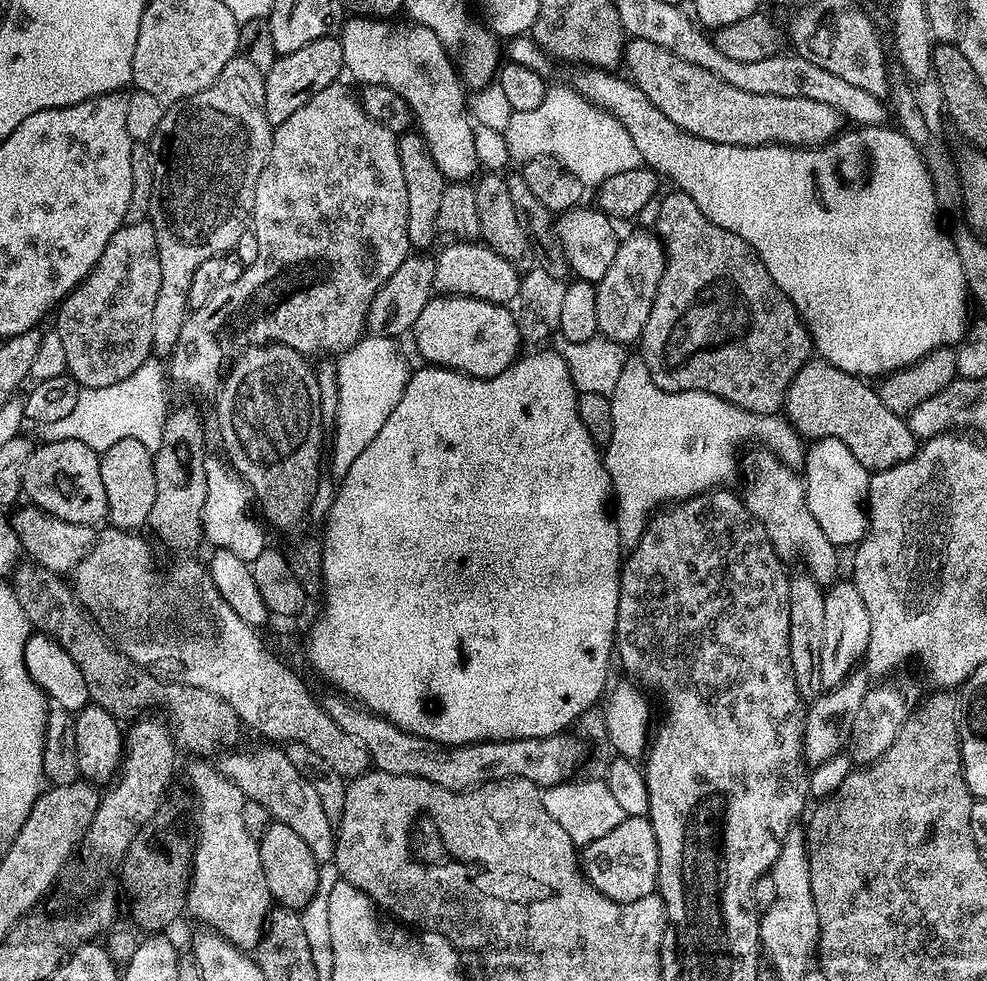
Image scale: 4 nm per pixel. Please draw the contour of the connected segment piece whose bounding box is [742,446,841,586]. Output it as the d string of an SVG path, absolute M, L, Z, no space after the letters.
M752 446L742 456L742 480L743 476L744 488L748 491L742 496L744 505L766 530L772 548L781 561L789 562L795 556L800 556L804 563L801 565L819 584L831 585L841 575L840 556L836 553L839 551L837 545L832 544L826 534L822 534L822 526L814 522L814 514L810 514L801 473L782 463L768 448Z

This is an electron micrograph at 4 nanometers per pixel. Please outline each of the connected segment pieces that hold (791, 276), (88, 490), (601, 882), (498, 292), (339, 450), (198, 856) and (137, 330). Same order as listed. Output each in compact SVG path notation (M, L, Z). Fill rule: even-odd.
M583 66L577 67L573 72L576 73L570 80L571 87L578 94L585 96L590 103L607 109L616 116L618 122L626 128L627 133L634 140L647 167L655 171L660 178L669 176L676 183L673 185L679 191L690 194L690 198L698 202L698 210L702 210L702 214L706 214L710 222L722 226L722 230L730 230L738 234L738 238L746 241L758 254L758 258L762 258L766 270L770 270L770 278L778 282L778 290L782 290L782 294L786 294L786 298L790 298L790 302L799 310L800 318L808 327L808 335L812 337L812 347L818 353L819 359L838 366L838 370L846 370L846 374L851 376L883 378L892 372L897 372L900 368L918 362L927 352L945 346L959 345L967 337L970 327L970 319L968 320L970 293L966 274L962 270L962 262L958 258L954 242L945 231L946 228L940 225L942 211L934 202L935 186L932 185L928 168L924 165L924 157L920 155L914 142L910 142L910 138L906 138L906 134L900 131L899 127L852 126L841 131L839 136L835 136L827 144L807 148L789 148L787 144L763 144L757 148L730 146L703 140L674 126L674 122L670 122L670 118L666 118L666 114L662 114L662 110L658 110L658 106L654 106L654 102L650 102L650 98L646 98L646 94L642 94L641 89L623 75L620 77L616 76L620 74L613 74L602 68Z
M53 440L51 442L44 442L33 451L32 456L28 459L28 465L24 467L24 486L22 489L23 495L29 496L31 503L35 507L40 508L44 512L50 513L52 516L62 518L66 522L74 522L75 524L87 524L89 526L99 525L99 520L102 521L108 514L108 503L106 502L106 486L102 486L102 474L100 473L100 456L88 448L81 440Z
M625 816L610 834L583 845L582 867L585 878L606 898L619 904L653 895L657 891L658 844L647 816Z
M461 240L449 243L449 248L444 248L440 253L435 253L436 269L434 270L435 291L445 296L465 296L466 298L478 298L491 304L511 305L512 299L520 296L521 273L517 265L512 264L506 258L496 253L483 242Z
M368 334L335 361L338 410L330 444L332 440L332 472L336 478L343 478L346 470L354 466L354 458L378 438L378 430L386 426L386 418L394 414L394 406L398 406L406 390L410 367L396 344L393 337Z
M196 762L200 764L192 764L188 768L188 784L192 787L192 792L196 795L196 824L200 827L200 833L195 833L194 836L194 851L192 853L192 878L188 881L188 903L186 905L187 911L193 912L198 919L201 920L201 925L207 926L211 931L219 934L228 940L234 947L241 950L255 949L257 942L262 938L264 933L264 926L268 923L268 913L274 907L274 901L270 890L266 886L266 874L262 874L262 858L260 857L260 846L257 840L250 838L250 833L246 831L246 825L242 823L242 806L245 798L242 790L238 790L238 786L234 786L234 782L230 782L224 777L224 773L220 771L219 767L208 765L208 762Z
M148 220L134 222L133 224L124 224L112 235L110 242L106 242L106 250L102 250L102 258L94 266L94 270L86 279L68 295L60 301L58 311L55 313L56 324L54 330L58 338L62 338L62 347L66 349L66 366L68 367L67 375L73 376L80 384L81 388L101 388L102 386L114 386L114 382L122 382L130 378L152 355L152 339L154 338L154 301L158 299L158 286L162 286L162 266L158 262L158 242L156 241L156 231L154 226Z

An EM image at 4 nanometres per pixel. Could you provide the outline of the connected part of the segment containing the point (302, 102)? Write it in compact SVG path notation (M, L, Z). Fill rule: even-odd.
M335 35L318 38L318 42L310 42L310 46L302 46L302 50L294 50L294 54L277 56L274 66L267 69L264 76L266 118L275 126L286 122L298 106L306 106L314 94L326 90L326 86L337 83L345 71L344 55L339 39Z

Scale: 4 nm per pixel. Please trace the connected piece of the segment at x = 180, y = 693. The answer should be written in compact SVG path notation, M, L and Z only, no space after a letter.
M21 562L10 577L10 587L29 625L37 633L56 640L58 646L62 646L62 650L74 658L74 666L78 666L86 678L86 690L91 703L121 722L132 722L143 717L147 713L144 711L155 704L168 704L166 723L172 730L177 749L197 752L200 758L208 758L211 752L219 748L232 750L239 745L236 743L242 733L240 719L226 702L222 702L222 698L210 694L210 690L198 690L198 686L165 682L123 656L100 631L96 621L84 611L71 583L61 573L46 570L35 562Z

